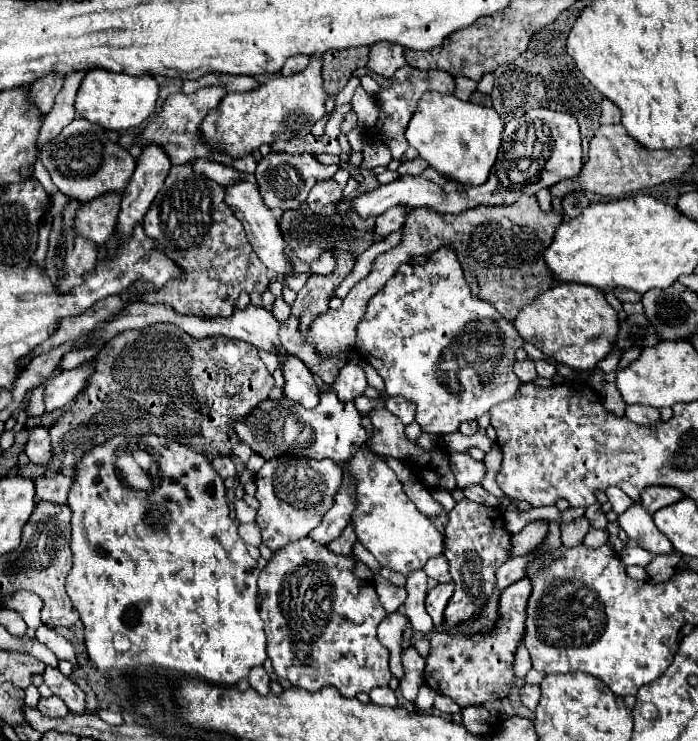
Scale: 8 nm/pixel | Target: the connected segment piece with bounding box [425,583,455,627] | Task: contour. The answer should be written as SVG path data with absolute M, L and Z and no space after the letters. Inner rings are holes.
M453 583L435 585L435 587L429 591L429 595L427 595L427 601L425 601L427 613L431 615L435 627L439 627L439 625L443 623L443 611L445 611L445 607L447 607L451 595L453 595L453 587L455 587Z

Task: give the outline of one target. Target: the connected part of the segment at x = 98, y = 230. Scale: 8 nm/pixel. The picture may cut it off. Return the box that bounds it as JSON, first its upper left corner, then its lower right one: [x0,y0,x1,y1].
[75,195,121,245]

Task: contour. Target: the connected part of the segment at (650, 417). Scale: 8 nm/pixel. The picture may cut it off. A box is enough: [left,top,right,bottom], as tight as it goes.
[625,405,661,425]

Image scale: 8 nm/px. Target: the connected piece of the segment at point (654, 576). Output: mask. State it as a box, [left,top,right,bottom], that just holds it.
[647,553,681,583]

